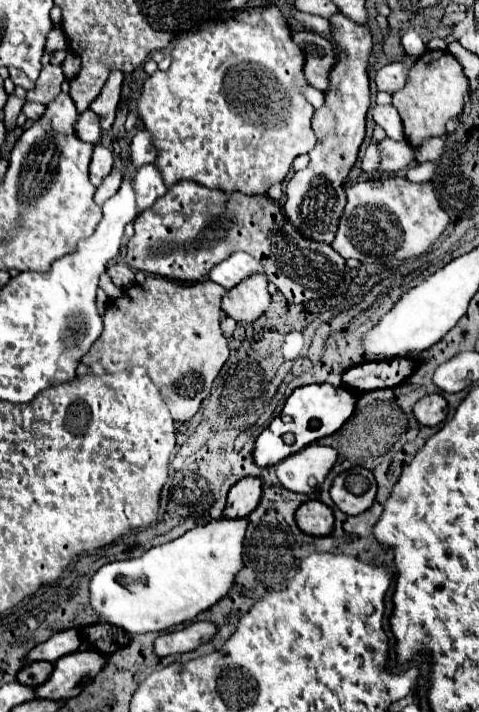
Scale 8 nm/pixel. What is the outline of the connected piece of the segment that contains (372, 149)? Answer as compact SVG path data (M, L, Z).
M370 144L364 152L364 158L362 158L362 170L364 172L372 172L380 166L380 152L378 152L378 146L376 144Z

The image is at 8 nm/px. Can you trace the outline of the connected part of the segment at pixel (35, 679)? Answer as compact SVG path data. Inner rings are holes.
M28 662L18 674L18 682L28 686L40 686L42 682L48 680L52 670L54 670L52 662Z

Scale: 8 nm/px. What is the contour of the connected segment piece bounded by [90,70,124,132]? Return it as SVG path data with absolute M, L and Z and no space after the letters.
M114 70L114 72L108 76L108 80L106 80L102 92L98 94L98 98L96 98L96 100L92 102L92 106L90 106L90 110L92 110L96 116L100 116L100 128L102 128L102 132L110 130L110 126L112 126L112 122L114 122L116 104L118 104L118 100L120 100L122 78L124 78L124 74L120 74L118 70Z

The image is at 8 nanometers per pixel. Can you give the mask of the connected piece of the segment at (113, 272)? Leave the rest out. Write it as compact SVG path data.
M112 264L106 268L106 274L110 276L110 280L118 286L118 288L128 288L132 286L134 280L134 272L126 266L126 264Z

